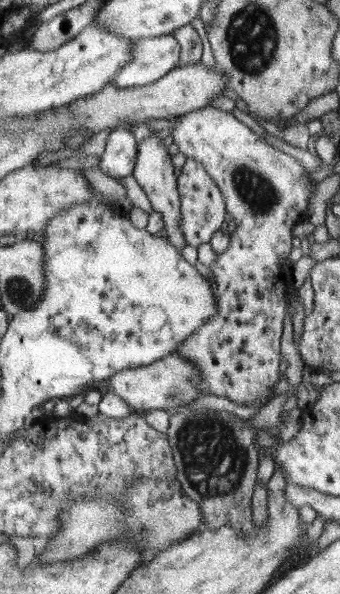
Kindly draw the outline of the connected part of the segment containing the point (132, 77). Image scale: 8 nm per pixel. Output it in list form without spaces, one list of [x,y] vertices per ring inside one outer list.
[[[170,34],[132,40],[132,58],[120,68],[111,84],[116,88],[153,84],[179,65],[181,53],[180,43]]]

